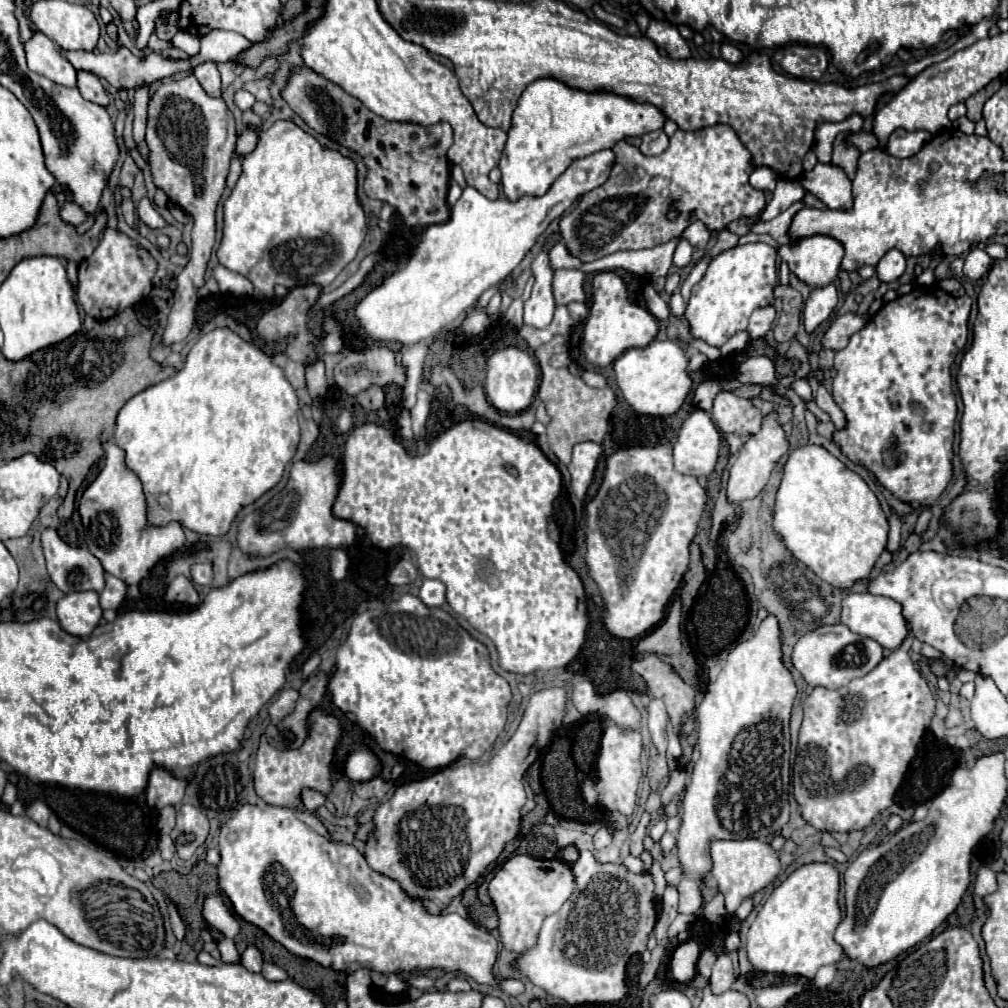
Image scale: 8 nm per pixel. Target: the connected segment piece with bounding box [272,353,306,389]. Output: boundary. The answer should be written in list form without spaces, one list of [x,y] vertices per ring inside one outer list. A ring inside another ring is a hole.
[[[284,353],[274,355],[272,361],[274,361],[278,367],[284,369],[284,375],[286,375],[286,379],[290,381],[290,385],[292,385],[294,389],[300,389],[300,387],[306,385],[306,379],[304,379],[304,365],[302,365],[302,363],[296,363],[296,361],[288,359]]]

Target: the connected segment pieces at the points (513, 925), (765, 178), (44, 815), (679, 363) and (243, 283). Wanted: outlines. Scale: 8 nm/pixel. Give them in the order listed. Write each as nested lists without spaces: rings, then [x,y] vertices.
[[[514,855],[508,861],[504,861],[502,867],[496,869],[496,875],[488,885],[488,891],[500,917],[500,941],[506,949],[524,953],[526,949],[532,949],[536,945],[544,919],[556,913],[562,907],[562,903],[572,895],[574,873],[570,865],[564,861],[536,861],[528,855]]]
[[[756,167],[754,173],[750,175],[750,185],[754,189],[762,189],[762,191],[774,191],[776,183],[778,183],[778,173],[774,173],[774,169],[770,167]]]
[[[34,801],[34,803],[26,809],[26,815],[28,815],[32,821],[36,821],[38,825],[46,827],[46,825],[48,825],[48,817],[50,817],[50,807],[48,807],[46,803],[42,803],[42,801]]]
[[[652,341],[642,349],[628,349],[614,361],[616,383],[624,393],[624,399],[636,413],[642,415],[674,415],[686,397],[690,395],[694,383],[688,371],[688,355],[674,341]]]
[[[218,265],[214,269],[214,277],[220,285],[220,291],[224,295],[232,295],[232,297],[240,297],[240,295],[252,295],[254,293],[254,285],[248,277],[242,277],[238,273],[232,273],[228,271],[226,267]]]

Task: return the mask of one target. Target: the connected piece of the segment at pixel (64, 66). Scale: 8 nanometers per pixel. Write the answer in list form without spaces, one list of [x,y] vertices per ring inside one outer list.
[[[34,31],[24,43],[28,67],[64,87],[76,87],[76,69],[58,53],[58,45],[42,31]]]

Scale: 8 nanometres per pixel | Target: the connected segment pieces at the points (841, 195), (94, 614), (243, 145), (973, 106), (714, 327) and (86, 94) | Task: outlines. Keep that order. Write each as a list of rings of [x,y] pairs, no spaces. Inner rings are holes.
[[[816,163],[812,171],[806,171],[800,185],[816,195],[830,209],[850,209],[852,193],[850,179],[842,167],[832,163]]]
[[[80,591],[64,595],[56,605],[56,615],[62,629],[76,637],[86,637],[98,625],[102,609],[96,591]]]
[[[246,129],[246,133],[242,133],[242,135],[238,137],[236,153],[238,153],[238,155],[242,155],[242,157],[246,157],[246,155],[250,155],[250,153],[254,151],[254,145],[256,145],[256,143],[258,143],[256,133],[254,133],[252,129]]]
[[[996,79],[996,81],[992,81],[988,87],[984,87],[982,91],[974,93],[974,95],[966,101],[966,107],[968,107],[966,117],[968,117],[970,121],[980,121],[980,119],[982,119],[982,107],[984,107],[986,99],[988,99],[988,97],[992,97],[992,93],[994,93],[1000,85],[1002,85],[1002,81],[1000,81],[1000,79]]]
[[[746,243],[746,245],[736,245],[728,251],[722,251],[718,257],[714,257],[708,265],[706,275],[692,287],[692,297],[686,307],[686,321],[690,325],[690,335],[692,339],[702,339],[712,347],[722,347],[734,333],[744,331],[748,325],[748,317],[756,307],[764,307],[774,301],[772,295],[772,285],[776,285],[778,275],[776,275],[776,249],[766,243]]]
[[[78,73],[78,89],[80,89],[84,99],[88,99],[88,101],[92,101],[96,105],[106,107],[110,103],[100,79],[94,77],[94,73]]]

